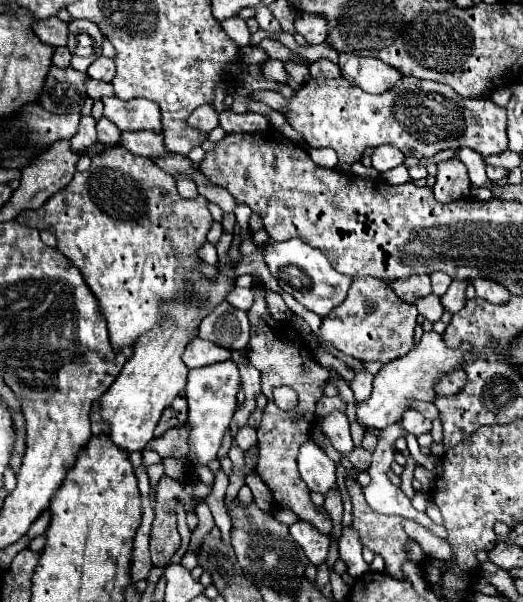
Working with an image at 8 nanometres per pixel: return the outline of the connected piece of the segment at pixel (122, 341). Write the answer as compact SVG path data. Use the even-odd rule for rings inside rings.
M113 146L93 156L89 170L75 172L75 178L63 190L53 194L41 208L23 210L17 222L37 230L49 230L57 236L57 250L81 270L87 286L95 294L107 320L111 346L117 352L133 348L141 334L161 324L163 314L159 306L177 298L177 286L181 294L207 300L209 278L199 270L203 262L199 248L207 242L207 232L213 224L207 198L181 198L171 174L163 172L151 158L135 156L123 146Z

